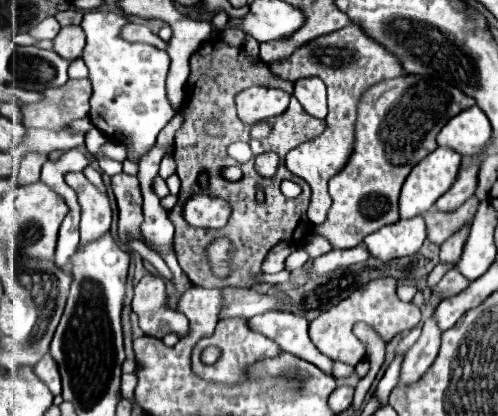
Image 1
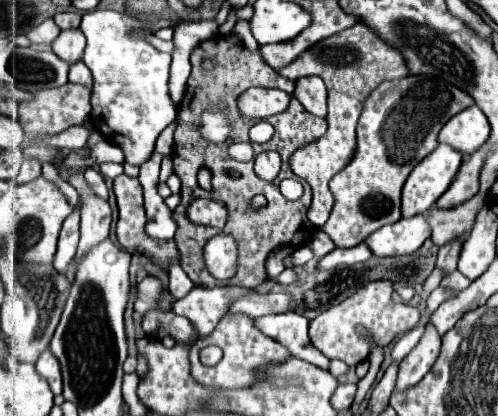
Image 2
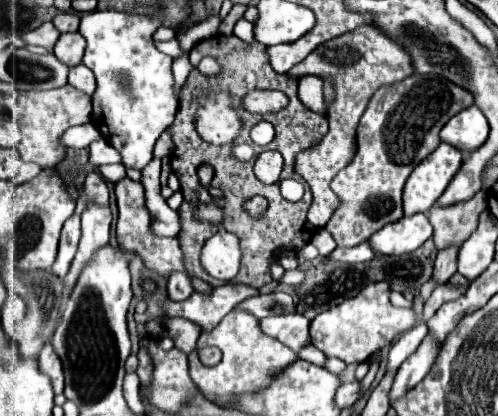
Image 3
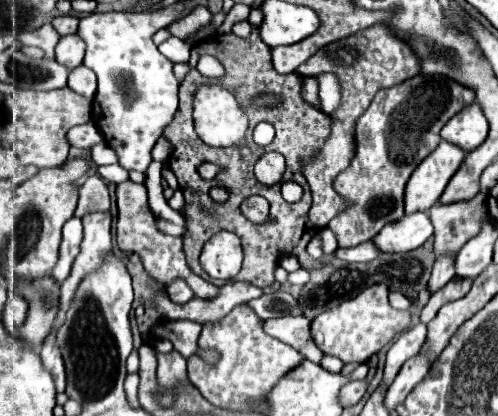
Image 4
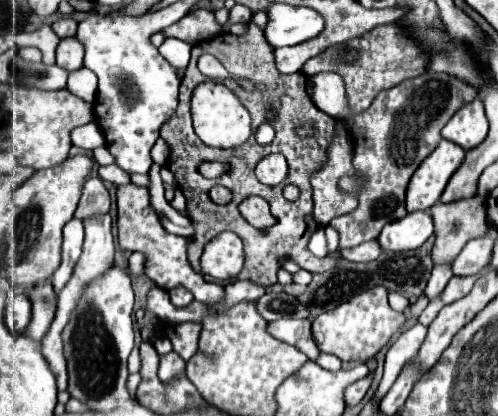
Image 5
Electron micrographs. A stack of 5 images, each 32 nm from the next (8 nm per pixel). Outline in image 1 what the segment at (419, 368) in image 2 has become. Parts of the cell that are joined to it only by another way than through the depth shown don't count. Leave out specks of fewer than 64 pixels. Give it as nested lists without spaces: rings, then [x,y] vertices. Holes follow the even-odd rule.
[[[428,318],[422,326],[420,340],[404,356],[402,370],[400,370],[400,382],[398,382],[400,386],[414,384],[416,380],[420,380],[426,374],[426,370],[432,366],[434,358],[438,356],[440,334],[442,332],[438,330],[434,318]]]

